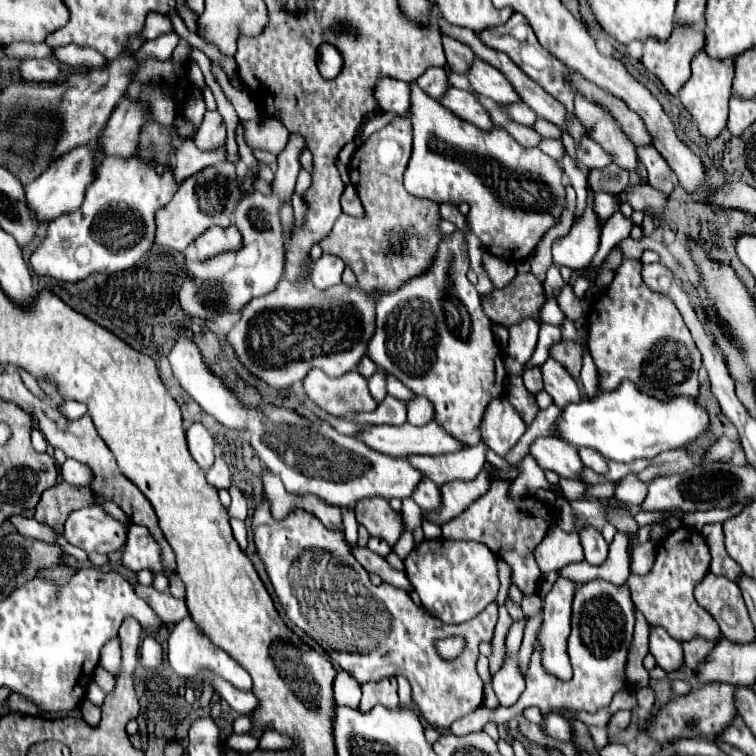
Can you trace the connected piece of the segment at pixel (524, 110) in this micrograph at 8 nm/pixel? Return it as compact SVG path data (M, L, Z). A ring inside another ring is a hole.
M512 104L512 106L506 106L506 110L508 110L508 114L510 114L510 118L514 120L514 122L518 122L518 124L524 124L524 126L530 126L530 122L536 122L538 120L538 116L526 106L526 104Z

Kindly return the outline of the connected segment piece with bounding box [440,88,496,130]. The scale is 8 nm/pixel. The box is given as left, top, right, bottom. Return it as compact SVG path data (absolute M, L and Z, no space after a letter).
M450 88L446 92L446 98L440 100L442 106L446 106L448 110L452 110L454 114L458 114L460 118L476 124L482 130L492 130L496 128L496 124L492 122L490 114L482 108L482 104L478 102L476 96L472 96L466 90L458 90L458 88Z

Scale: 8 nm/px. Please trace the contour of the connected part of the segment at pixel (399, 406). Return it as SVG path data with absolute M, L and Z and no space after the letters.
M386 396L374 412L356 414L354 420L358 424L394 424L394 426L404 424L406 422L406 402L394 396Z

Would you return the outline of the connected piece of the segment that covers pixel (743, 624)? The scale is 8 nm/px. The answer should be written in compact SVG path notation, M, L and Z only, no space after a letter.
M708 572L696 586L696 600L716 618L724 638L734 642L754 640L754 626L736 582Z

